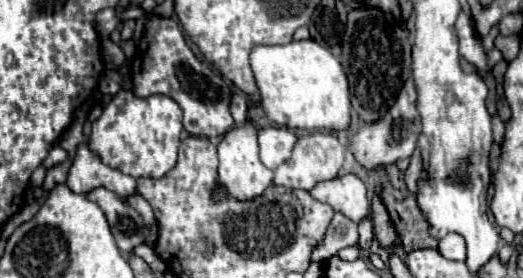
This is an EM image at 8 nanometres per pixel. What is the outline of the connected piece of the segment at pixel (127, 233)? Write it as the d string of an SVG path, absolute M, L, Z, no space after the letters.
M95 188L87 194L91 202L97 202L105 212L111 226L111 234L121 252L131 252L135 246L143 244L147 238L147 226L137 210L133 210L127 200L117 196L107 188Z

